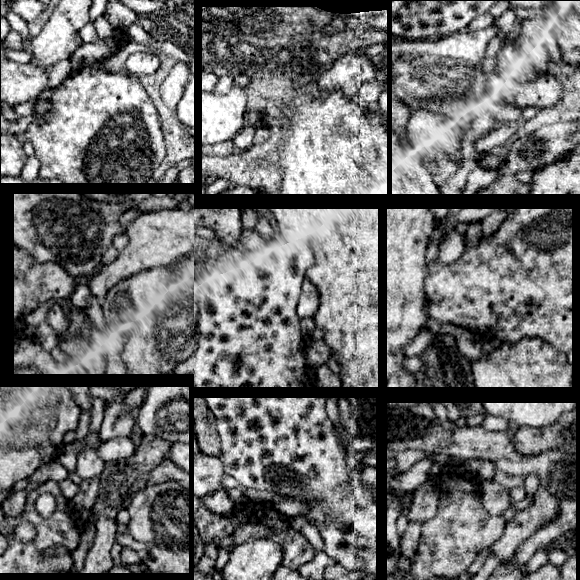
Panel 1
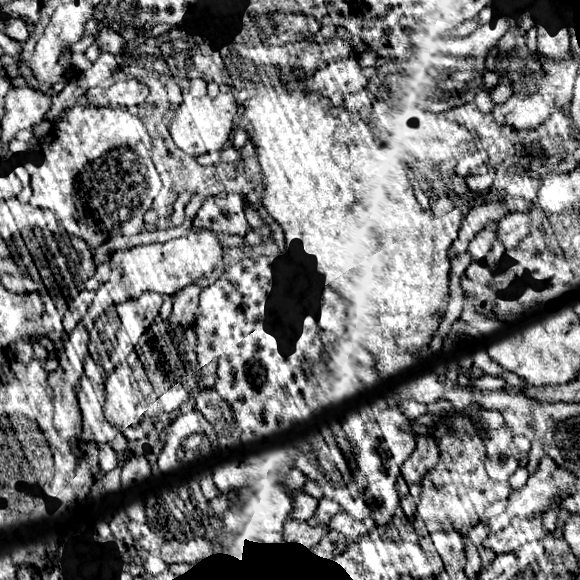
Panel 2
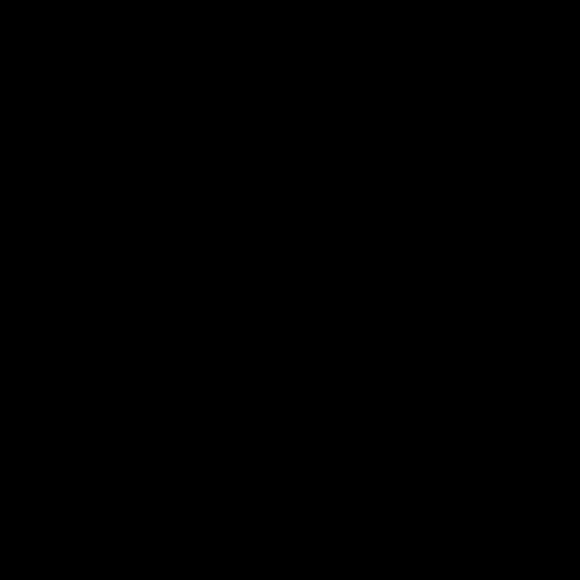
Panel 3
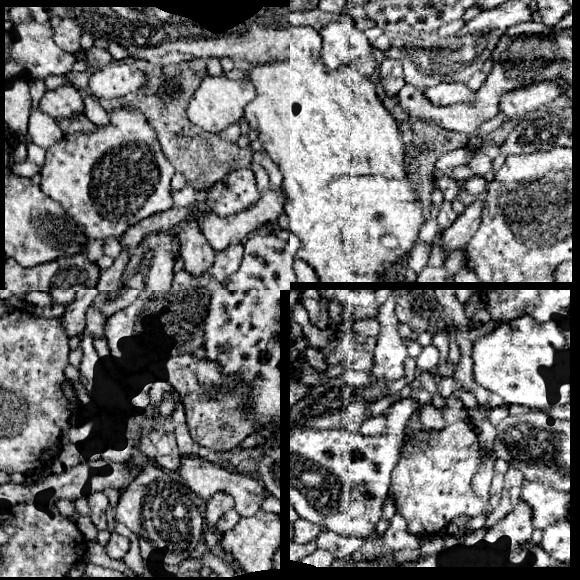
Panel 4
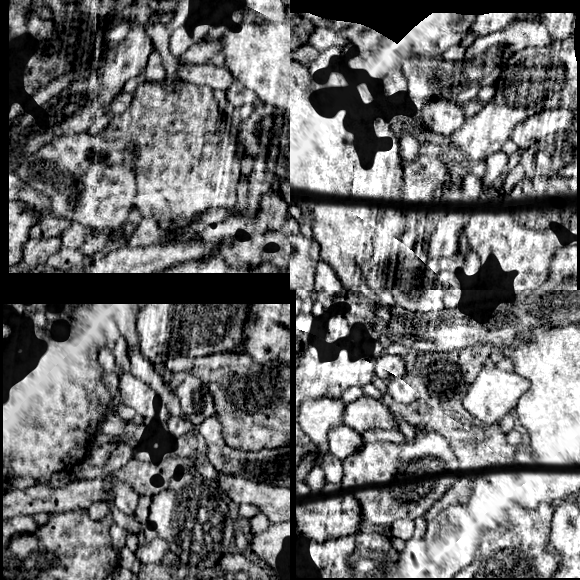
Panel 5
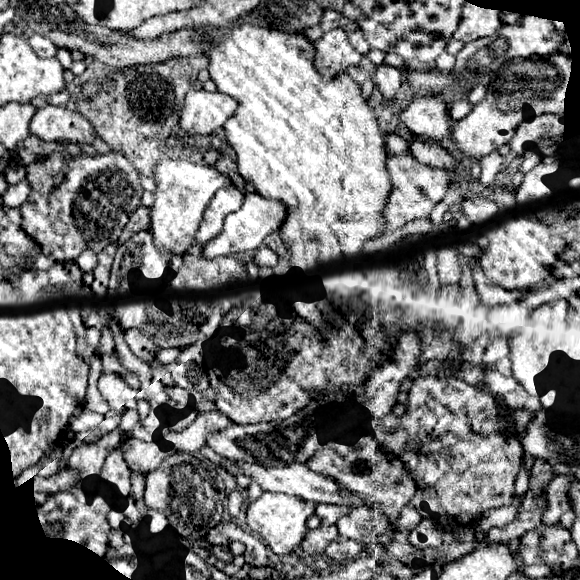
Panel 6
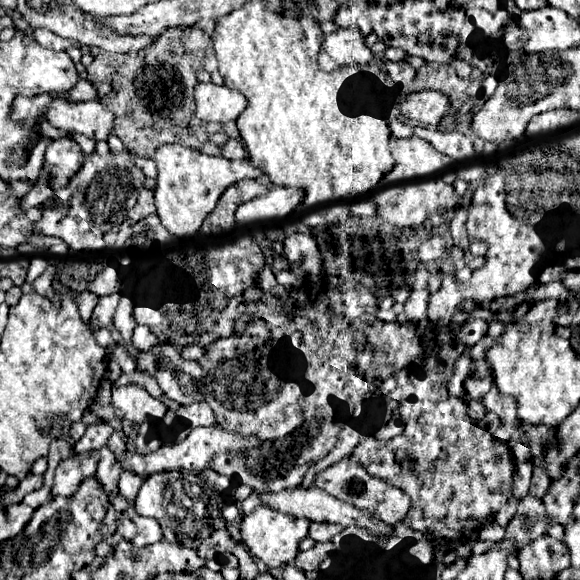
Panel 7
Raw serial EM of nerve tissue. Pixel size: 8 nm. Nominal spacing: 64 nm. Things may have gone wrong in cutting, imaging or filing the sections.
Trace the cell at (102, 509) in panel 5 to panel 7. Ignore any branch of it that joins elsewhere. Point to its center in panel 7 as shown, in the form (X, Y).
(75, 470)

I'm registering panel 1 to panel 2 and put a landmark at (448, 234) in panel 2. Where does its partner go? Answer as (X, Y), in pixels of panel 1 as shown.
(423, 238)

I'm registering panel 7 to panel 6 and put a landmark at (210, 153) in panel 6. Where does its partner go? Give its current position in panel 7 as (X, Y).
(219, 147)

